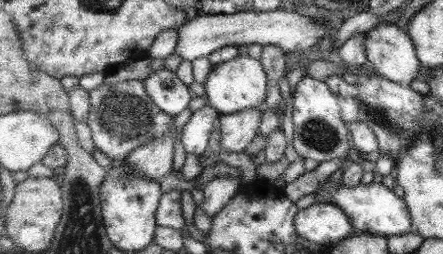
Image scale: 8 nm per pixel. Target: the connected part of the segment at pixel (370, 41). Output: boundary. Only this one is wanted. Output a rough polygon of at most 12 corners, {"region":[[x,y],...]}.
{"region":[[379,23],[365,33],[368,63],[407,85],[422,63],[407,30]]}

